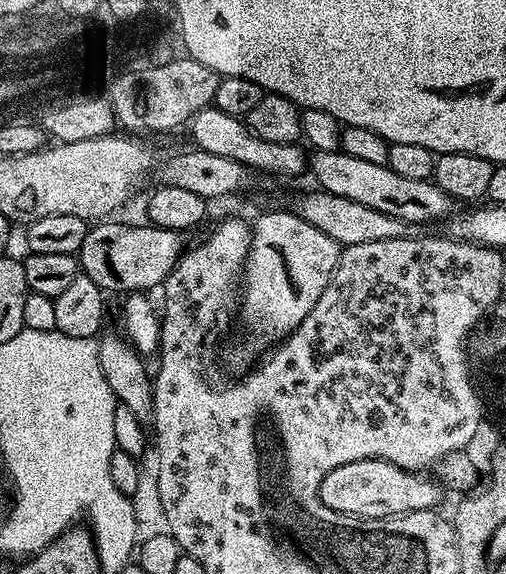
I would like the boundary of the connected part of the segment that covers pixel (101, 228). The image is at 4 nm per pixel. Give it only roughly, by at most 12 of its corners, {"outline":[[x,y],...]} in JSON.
{"outline":[[97,221],[78,255],[105,292],[163,287],[185,235]]}

